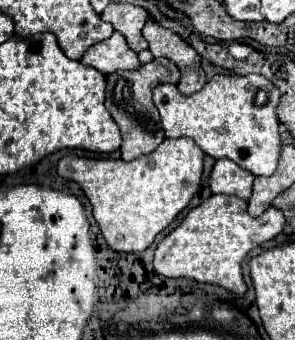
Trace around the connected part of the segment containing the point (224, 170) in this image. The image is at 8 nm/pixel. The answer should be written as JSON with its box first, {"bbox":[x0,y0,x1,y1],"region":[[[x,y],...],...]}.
{"bbox":[210,159,254,199],"region":[[[230,159],[216,161],[212,175],[210,175],[210,189],[212,193],[226,193],[248,199],[252,195],[252,181],[254,175]]]}

